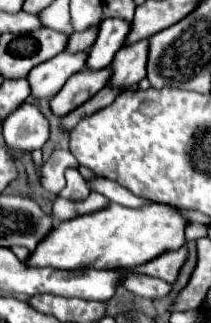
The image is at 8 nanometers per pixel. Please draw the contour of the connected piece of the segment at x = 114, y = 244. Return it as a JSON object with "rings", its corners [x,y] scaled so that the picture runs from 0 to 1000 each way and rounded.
{"rings":[[[555,628],[280,690],[147,783],[128,820],[251,827],[251,833],[555,833],[659,827],[725,808],[782,777],[820,777],[877,759],[877,703],[896,678],[858,647],[782,628],[697,628],[659,647],[602,647]]]}

